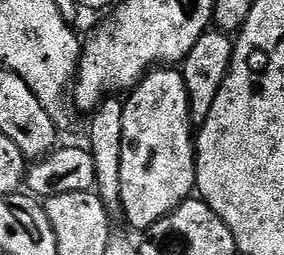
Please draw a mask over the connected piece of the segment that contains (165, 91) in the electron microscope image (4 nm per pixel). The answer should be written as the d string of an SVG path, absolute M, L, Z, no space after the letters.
M156 67L152 69L134 89L130 90L129 96L123 101L123 114L125 115L125 131L121 135L121 199L119 201L123 204L123 217L125 221L128 221L133 228L139 229L138 231L146 231L149 227L153 227L153 223L165 219L165 215L169 215L182 201L188 200L196 192L195 142L197 140L197 133L193 128L191 120L189 91L187 90L182 72L175 67Z

